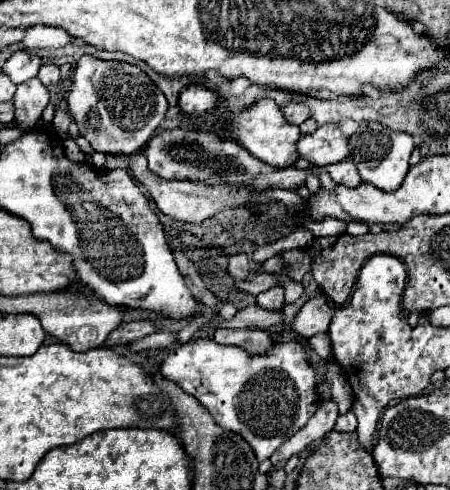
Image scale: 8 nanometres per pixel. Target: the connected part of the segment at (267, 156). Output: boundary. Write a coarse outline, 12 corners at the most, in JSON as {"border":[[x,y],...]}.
{"border":[[272,99],[244,109],[226,129],[256,159],[290,167],[299,126]]}

